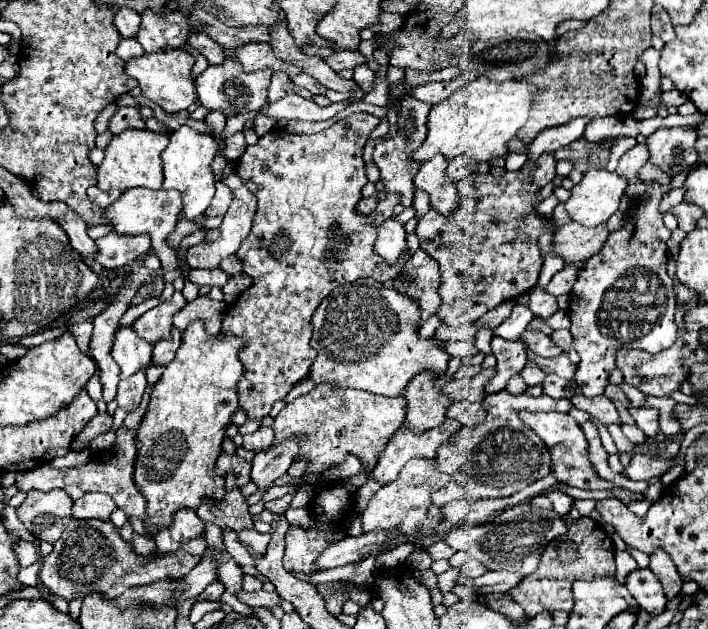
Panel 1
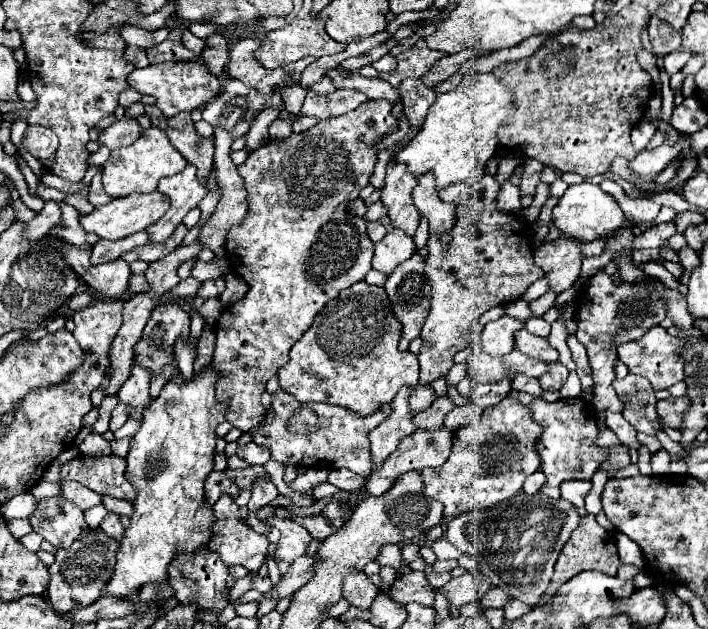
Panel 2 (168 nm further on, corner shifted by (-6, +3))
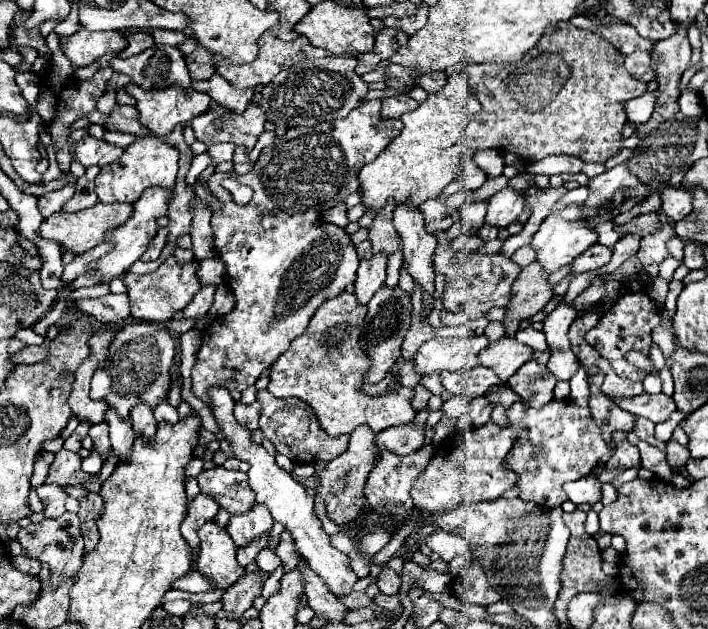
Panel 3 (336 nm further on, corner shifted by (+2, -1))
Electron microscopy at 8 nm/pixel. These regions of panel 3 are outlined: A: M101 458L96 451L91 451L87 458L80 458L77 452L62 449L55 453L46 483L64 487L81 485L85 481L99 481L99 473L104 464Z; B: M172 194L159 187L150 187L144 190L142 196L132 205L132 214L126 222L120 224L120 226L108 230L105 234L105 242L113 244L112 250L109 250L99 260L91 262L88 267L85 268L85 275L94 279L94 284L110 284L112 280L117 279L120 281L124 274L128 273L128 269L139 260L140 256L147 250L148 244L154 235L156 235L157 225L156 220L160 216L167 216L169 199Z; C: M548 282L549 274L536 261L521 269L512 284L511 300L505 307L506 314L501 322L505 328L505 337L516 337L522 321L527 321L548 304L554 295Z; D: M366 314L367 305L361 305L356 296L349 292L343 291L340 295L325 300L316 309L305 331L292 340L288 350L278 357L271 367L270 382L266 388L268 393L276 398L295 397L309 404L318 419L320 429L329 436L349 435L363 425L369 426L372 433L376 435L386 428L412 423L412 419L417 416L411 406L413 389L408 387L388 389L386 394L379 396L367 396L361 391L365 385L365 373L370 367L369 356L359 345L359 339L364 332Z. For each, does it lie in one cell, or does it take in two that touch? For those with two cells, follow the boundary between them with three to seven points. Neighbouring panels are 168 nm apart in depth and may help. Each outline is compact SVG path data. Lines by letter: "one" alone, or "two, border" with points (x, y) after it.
A: two, border (83, 458), (80, 467), (87, 473), (98, 475)
B: one
C: one
D: one

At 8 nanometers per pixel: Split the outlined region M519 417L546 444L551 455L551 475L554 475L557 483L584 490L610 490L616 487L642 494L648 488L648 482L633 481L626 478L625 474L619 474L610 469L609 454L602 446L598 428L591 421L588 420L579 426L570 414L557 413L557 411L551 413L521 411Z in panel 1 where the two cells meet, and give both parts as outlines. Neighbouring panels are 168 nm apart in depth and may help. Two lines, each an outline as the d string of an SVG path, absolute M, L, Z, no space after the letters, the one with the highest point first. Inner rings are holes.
M521 411L519 417L546 444L551 455L551 475L554 475L557 483L584 490L610 490L613 488L611 483L603 481L594 474L587 454L585 433L574 417L568 413L557 413L557 411L551 413Z
M588 420L586 423L583 423L581 428L585 433L587 454L594 474L598 478L603 479L603 481L611 483L613 487L643 494L649 486L648 482L633 481L626 478L625 474L619 474L610 469L610 465L608 465L609 454L607 449L602 446L596 425Z

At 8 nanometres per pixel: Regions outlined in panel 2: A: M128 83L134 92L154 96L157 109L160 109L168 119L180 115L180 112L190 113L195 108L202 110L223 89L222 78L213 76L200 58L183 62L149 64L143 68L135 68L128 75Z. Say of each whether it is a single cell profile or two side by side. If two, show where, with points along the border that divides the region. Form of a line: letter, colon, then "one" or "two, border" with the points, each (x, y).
A: one

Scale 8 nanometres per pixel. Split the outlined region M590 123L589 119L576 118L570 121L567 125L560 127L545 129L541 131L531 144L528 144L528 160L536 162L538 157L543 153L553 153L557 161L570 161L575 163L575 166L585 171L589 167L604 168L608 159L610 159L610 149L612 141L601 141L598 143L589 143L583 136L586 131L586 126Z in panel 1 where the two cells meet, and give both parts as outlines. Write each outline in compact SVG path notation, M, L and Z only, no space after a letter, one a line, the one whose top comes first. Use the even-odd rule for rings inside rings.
M576 118L567 125L541 131L531 144L528 144L528 160L536 162L543 153L553 153L565 145L583 138L589 119Z
M584 138L572 142L561 149L554 151L554 158L557 161L570 161L575 166L585 171L589 167L604 168L610 159L612 141L601 141L589 143Z

